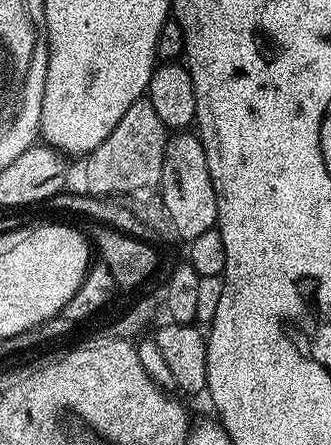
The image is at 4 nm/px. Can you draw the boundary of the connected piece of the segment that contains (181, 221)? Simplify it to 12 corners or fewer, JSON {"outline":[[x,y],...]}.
{"outline":[[169,134],[158,188],[184,241],[213,230],[218,201],[200,136]]}

